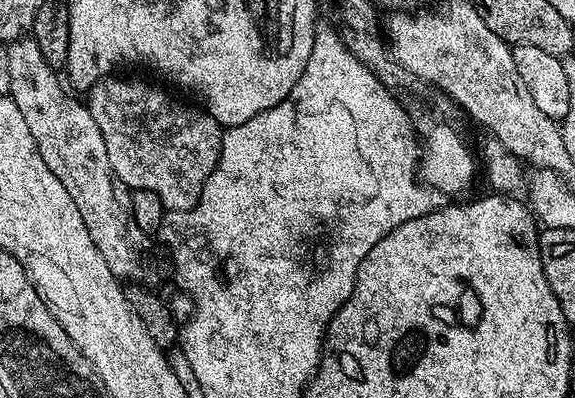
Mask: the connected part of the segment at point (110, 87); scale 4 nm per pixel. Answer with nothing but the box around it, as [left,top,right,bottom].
[86,78,224,211]

